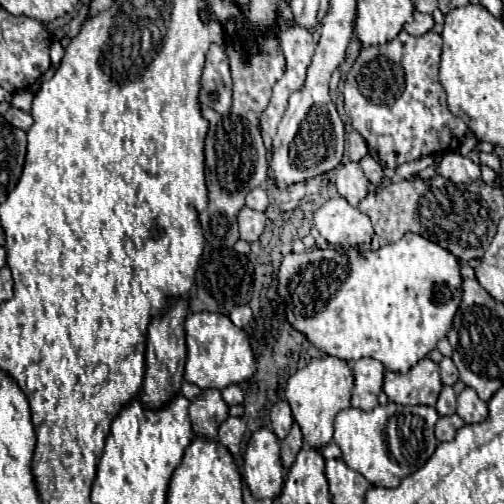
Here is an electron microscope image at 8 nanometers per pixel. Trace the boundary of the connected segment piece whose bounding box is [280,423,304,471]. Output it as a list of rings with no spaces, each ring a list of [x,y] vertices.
[[[294,423],[294,427],[292,427],[290,433],[288,433],[288,437],[280,443],[280,447],[282,447],[282,465],[284,465],[286,471],[288,471],[290,465],[294,463],[294,459],[296,459],[298,451],[302,449],[302,445],[304,445],[302,431],[300,431],[300,427]]]

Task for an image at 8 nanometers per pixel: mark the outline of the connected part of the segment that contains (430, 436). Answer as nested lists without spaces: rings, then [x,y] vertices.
[[[378,405],[372,411],[362,411],[348,407],[336,415],[334,421],[334,443],[342,451],[342,459],[346,465],[358,473],[362,473],[376,487],[398,487],[400,481],[412,473],[416,473],[434,453],[438,441],[434,437],[434,423],[438,419],[438,411],[426,405]]]

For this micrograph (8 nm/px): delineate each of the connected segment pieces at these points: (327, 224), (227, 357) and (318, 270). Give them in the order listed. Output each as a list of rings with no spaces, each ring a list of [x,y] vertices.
[[[344,197],[326,201],[314,213],[314,225],[330,245],[360,247],[370,243],[374,235],[370,217],[352,207]]]
[[[190,313],[186,317],[186,347],[188,347],[188,357],[186,357],[184,379],[188,383],[198,385],[200,389],[218,389],[218,391],[222,391],[228,385],[238,385],[242,381],[248,381],[256,373],[256,357],[254,357],[248,335],[242,329],[238,329],[222,313]]]
[[[406,233],[400,241],[380,247],[378,251],[314,249],[302,255],[290,253],[280,265],[278,295],[286,305],[290,325],[302,331],[320,351],[344,361],[372,357],[382,361],[390,371],[406,373],[436,349],[436,343],[450,331],[462,301],[460,261],[448,249],[416,233]]]

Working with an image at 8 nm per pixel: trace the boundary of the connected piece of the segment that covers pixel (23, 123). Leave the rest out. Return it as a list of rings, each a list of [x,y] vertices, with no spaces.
[[[10,107],[10,109],[4,113],[4,117],[6,117],[8,123],[12,123],[14,127],[20,127],[20,129],[24,129],[24,131],[28,131],[30,125],[34,123],[34,119],[32,119],[30,113],[20,111],[20,109],[16,109],[16,107]]]

